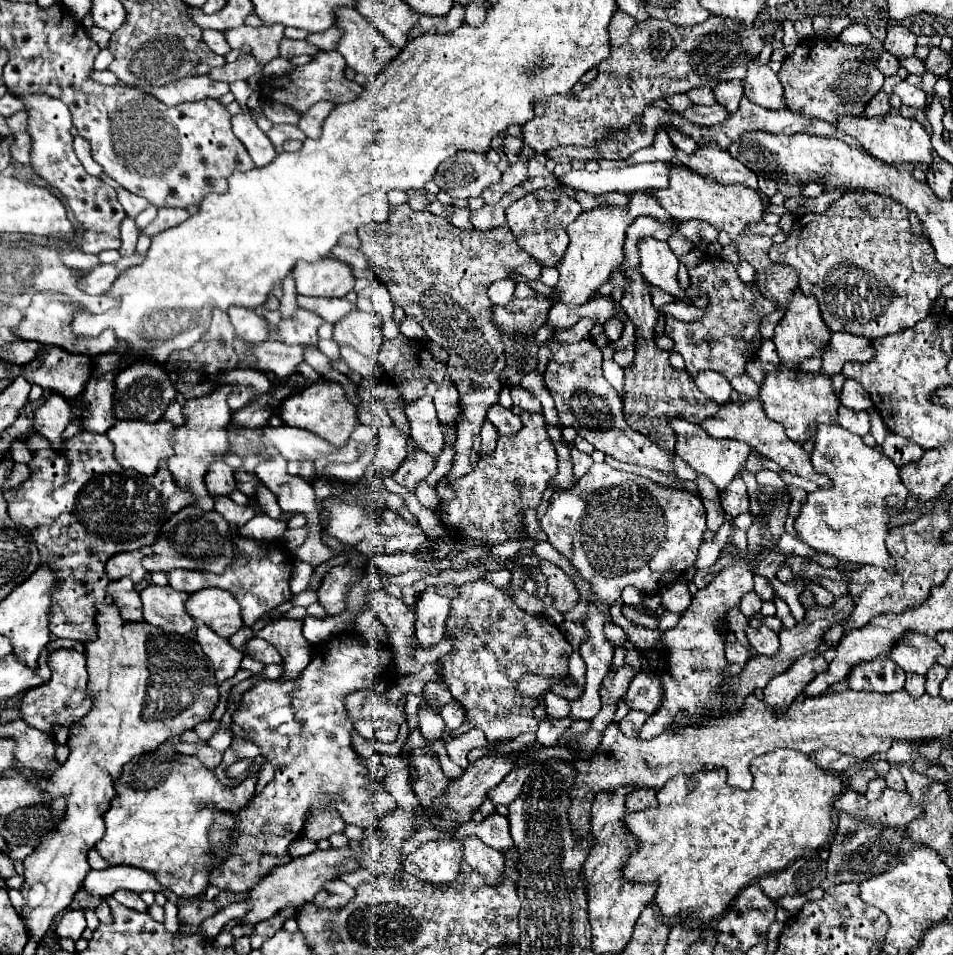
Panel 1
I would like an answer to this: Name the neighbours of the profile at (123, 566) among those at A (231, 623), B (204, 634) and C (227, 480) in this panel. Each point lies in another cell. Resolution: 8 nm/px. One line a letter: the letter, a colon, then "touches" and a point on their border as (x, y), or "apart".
A: apart
B: apart
C: apart

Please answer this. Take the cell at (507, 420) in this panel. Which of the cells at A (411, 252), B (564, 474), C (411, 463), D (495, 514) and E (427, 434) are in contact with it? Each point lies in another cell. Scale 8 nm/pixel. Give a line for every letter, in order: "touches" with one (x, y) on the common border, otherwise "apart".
A: touches (488, 408)
B: apart
C: apart
D: touches (516, 432)
E: apart

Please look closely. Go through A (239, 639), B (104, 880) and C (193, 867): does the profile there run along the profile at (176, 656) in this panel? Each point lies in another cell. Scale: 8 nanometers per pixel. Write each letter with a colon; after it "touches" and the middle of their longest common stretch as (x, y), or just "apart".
A: apart
B: touches (84, 878)
C: touches (114, 788)

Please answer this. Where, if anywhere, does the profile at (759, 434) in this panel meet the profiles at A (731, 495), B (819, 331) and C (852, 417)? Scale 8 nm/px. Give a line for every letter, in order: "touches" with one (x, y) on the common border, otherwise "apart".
A: apart
B: apart
C: apart

